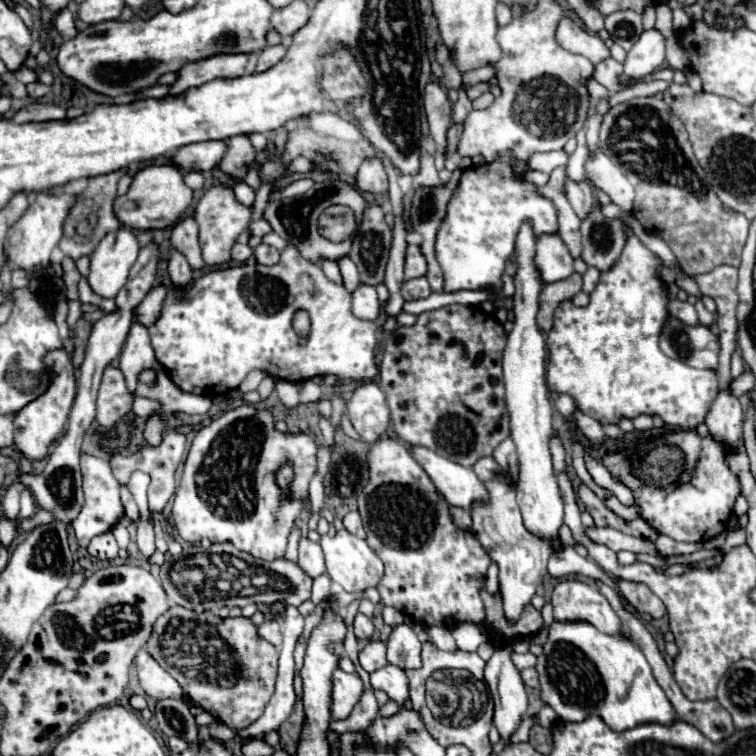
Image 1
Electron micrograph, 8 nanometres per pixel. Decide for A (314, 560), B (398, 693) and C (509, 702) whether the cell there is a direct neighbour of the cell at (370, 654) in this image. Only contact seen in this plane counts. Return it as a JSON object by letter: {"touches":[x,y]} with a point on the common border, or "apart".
{"A":"apart","B":{"touches":[378,668]},"C":"apart"}

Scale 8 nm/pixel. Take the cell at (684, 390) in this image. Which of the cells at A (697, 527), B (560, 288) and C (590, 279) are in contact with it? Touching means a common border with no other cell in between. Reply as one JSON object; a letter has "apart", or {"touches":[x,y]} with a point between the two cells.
{"A":{"touches":[683,429]},"B":{"touches":[554,312]},"C":{"touches":[596,284]}}

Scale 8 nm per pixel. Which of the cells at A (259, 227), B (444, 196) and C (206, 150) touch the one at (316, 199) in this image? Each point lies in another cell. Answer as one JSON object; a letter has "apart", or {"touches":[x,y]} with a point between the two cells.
{"A":{"touches":[267,222]},"B":"apart","C":"apart"}

